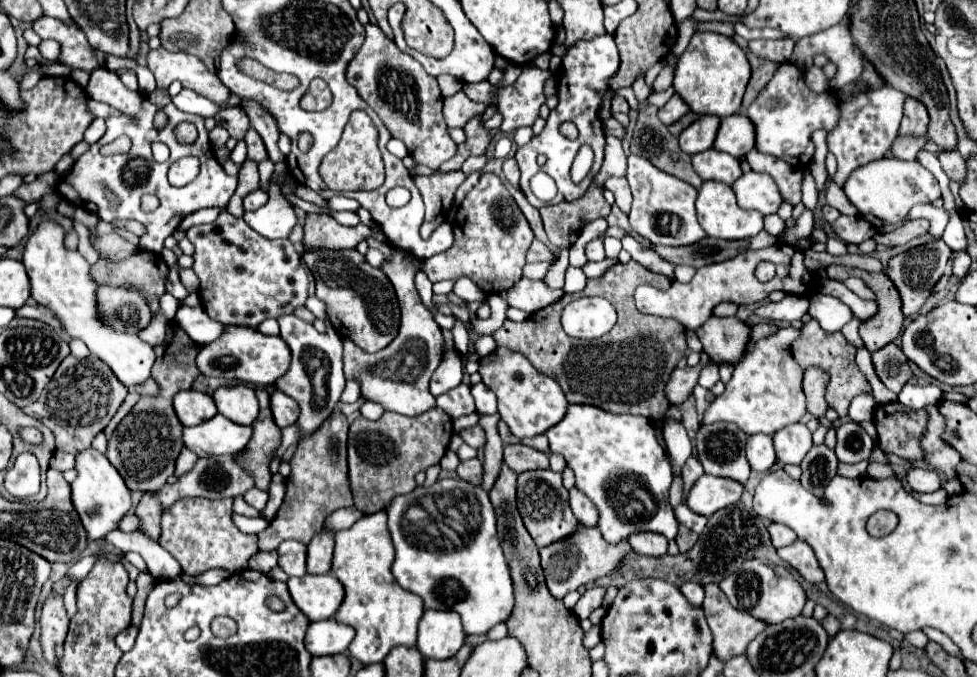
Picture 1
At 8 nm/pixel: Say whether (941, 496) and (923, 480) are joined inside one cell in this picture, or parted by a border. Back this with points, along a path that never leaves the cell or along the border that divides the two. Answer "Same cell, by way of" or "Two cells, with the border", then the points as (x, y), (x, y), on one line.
Two cells, with the border (913, 491), (918, 491), (921, 493), (932, 493), (933, 491), (937, 491), (937, 489), (941, 488)

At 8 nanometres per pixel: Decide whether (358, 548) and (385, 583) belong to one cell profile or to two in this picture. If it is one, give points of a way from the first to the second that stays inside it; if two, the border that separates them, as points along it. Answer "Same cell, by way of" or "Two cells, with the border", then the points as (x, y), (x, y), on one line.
Same cell, by way of (372, 586)

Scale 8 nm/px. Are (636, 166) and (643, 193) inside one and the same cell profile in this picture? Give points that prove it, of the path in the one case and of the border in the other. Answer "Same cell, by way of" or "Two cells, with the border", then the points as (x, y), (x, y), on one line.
Same cell, by way of (642, 179)

